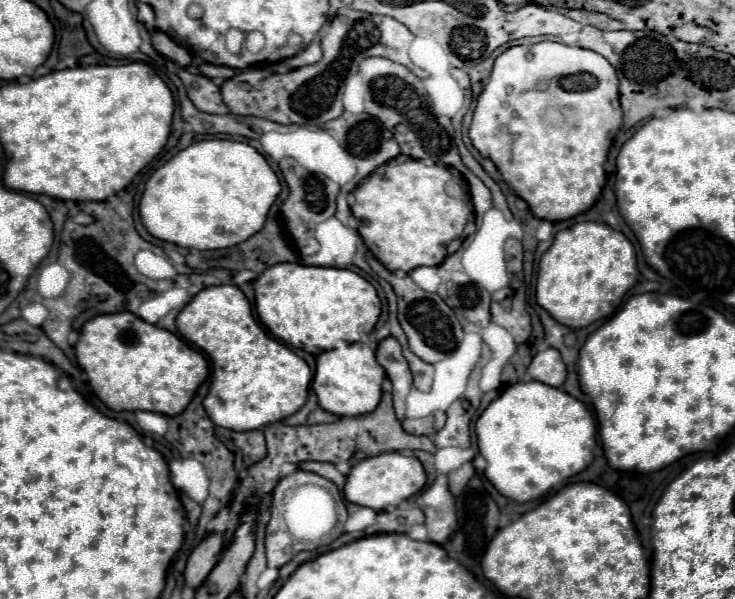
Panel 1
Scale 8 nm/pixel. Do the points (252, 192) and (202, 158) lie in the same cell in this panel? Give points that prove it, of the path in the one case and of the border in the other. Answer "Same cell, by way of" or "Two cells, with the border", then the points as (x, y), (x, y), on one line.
Same cell, by way of (228, 171)

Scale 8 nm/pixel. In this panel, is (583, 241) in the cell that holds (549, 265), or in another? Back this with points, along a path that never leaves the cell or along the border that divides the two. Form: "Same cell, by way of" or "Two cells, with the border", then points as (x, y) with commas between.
Same cell, by way of (552, 254)

